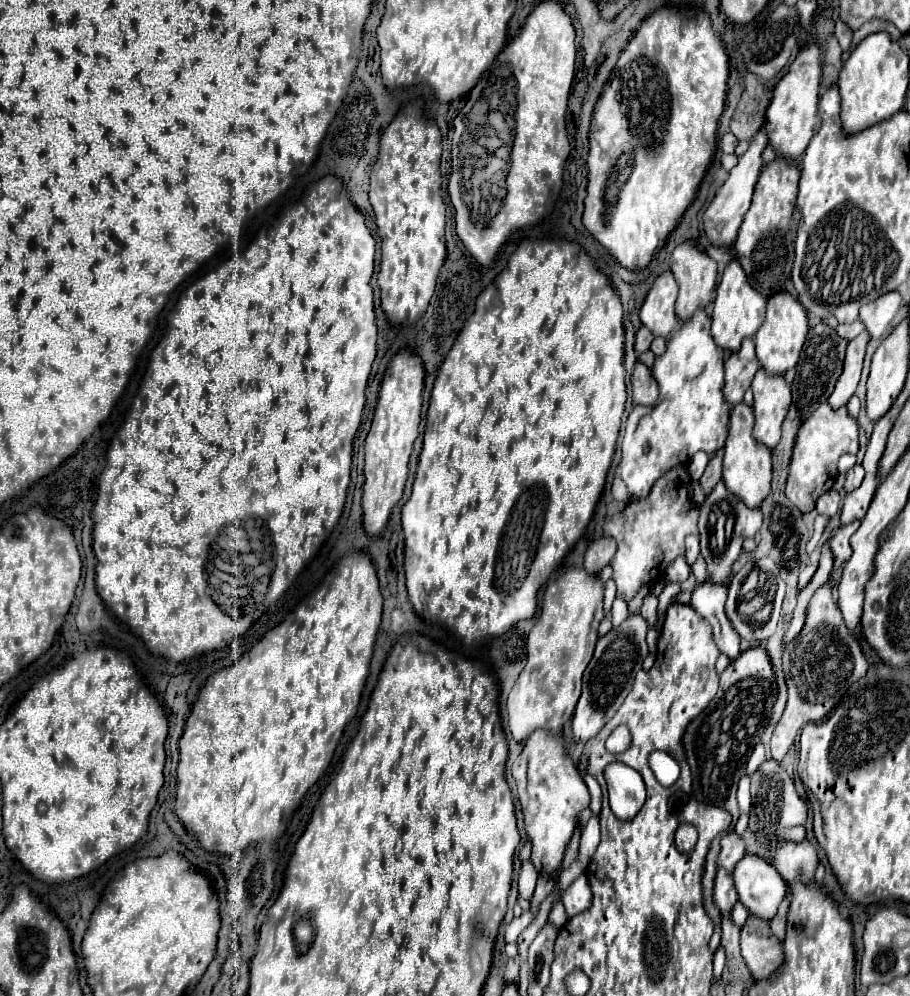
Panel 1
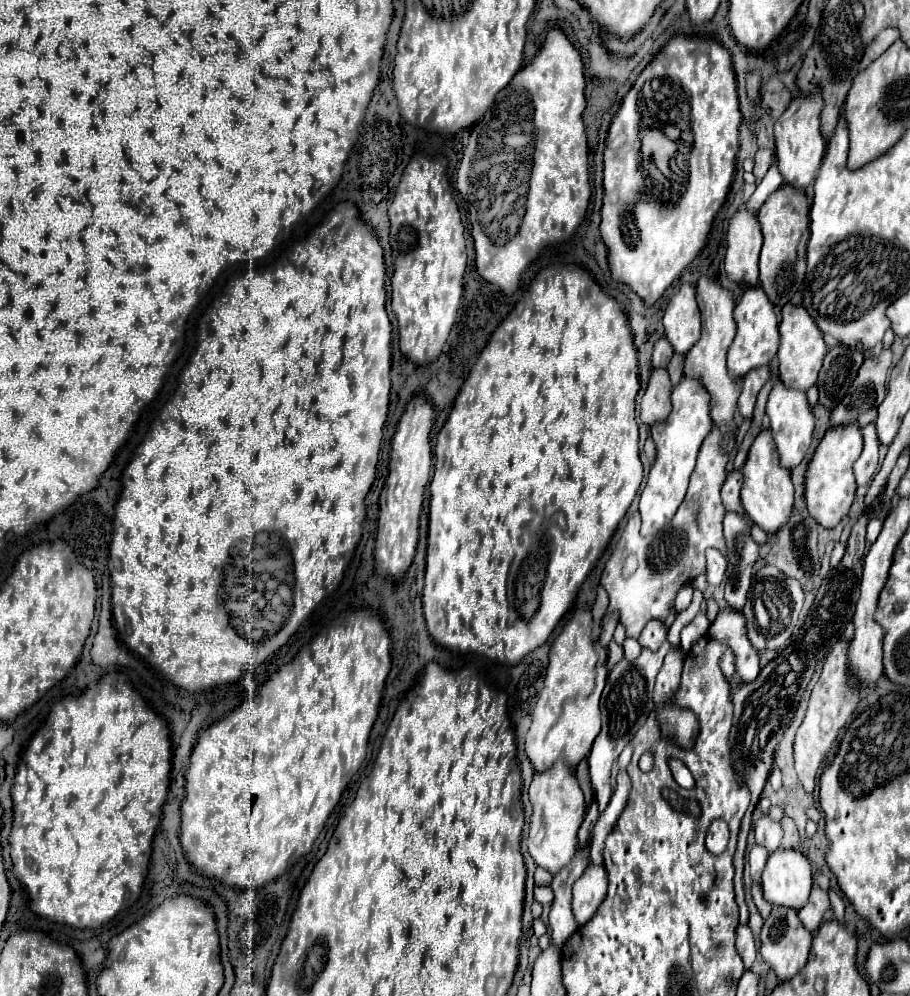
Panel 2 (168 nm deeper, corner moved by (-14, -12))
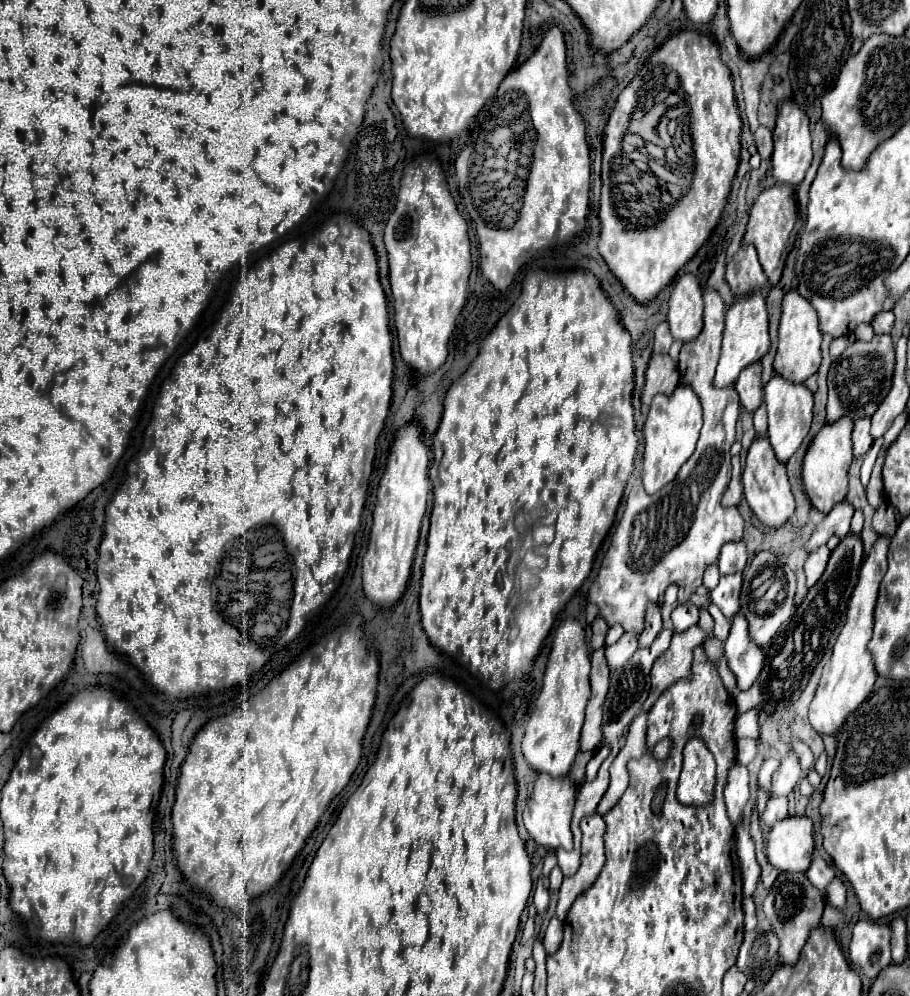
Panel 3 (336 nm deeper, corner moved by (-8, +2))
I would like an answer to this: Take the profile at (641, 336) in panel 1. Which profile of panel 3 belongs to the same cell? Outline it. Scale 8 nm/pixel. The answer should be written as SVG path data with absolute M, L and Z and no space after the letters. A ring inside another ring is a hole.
M661 322L655 330L655 342L653 342L653 354L667 354L673 344L673 336L667 322Z

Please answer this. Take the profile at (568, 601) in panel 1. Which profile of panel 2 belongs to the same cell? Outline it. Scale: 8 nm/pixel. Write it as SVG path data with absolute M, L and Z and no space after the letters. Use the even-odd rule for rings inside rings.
M583 606L571 614L551 644L543 690L537 696L531 726L525 736L525 752L539 772L557 760L575 768L589 754L591 742L599 732L599 698L609 674L607 650L599 644L599 632L593 624L591 606Z

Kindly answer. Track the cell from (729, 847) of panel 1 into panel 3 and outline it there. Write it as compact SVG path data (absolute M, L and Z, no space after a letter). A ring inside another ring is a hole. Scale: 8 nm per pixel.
M791 748L779 762L779 768L777 772L773 774L773 796L781 796L781 794L789 794L799 778L801 778L803 770L801 770L801 764L799 764L799 756L797 752Z

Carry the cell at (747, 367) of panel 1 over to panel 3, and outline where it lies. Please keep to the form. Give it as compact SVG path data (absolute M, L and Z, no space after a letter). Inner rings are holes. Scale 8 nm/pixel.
M749 364L749 368L741 370L741 376L735 384L735 390L739 394L741 406L749 412L755 412L763 402L763 390L761 390L761 364Z

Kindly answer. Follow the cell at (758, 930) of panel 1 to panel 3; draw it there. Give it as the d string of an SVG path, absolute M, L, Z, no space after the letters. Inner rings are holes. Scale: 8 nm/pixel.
M781 872L775 880L775 884L771 886L771 892L767 894L765 902L763 902L763 910L767 914L767 918L773 922L773 930L777 932L779 940L781 940L781 948L779 948L779 956L783 958L783 964L797 964L799 960L799 952L805 946L809 932L817 926L821 926L821 916L825 910L827 902L821 890L817 890L805 872Z

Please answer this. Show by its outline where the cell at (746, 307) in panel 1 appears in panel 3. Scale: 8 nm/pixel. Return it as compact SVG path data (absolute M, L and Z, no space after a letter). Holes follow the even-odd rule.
M753 292L741 300L737 300L727 310L723 348L721 348L721 358L717 364L717 374L715 374L713 386L715 388L733 386L737 382L739 372L745 366L759 362L767 354L769 346L771 346L771 340L769 340L769 318L767 318L767 308L765 308L765 298L763 298L763 292Z

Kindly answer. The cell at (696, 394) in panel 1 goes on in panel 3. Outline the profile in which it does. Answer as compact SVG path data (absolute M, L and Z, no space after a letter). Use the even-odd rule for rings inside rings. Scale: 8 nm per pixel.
M679 384L671 396L655 396L651 410L643 426L645 452L643 452L643 486L649 494L655 494L669 484L679 468L691 458L703 424L699 398L689 386Z

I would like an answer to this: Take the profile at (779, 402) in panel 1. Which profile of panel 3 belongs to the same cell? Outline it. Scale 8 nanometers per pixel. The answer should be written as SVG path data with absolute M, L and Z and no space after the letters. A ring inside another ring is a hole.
M773 376L765 384L765 404L769 412L769 442L777 454L777 458L785 464L801 446L807 436L813 420L813 394L805 384L793 384L781 376Z

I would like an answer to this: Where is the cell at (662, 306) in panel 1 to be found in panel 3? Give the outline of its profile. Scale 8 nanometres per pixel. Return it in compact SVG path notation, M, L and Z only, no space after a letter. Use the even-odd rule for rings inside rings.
M681 274L669 298L667 322L675 340L691 342L703 328L703 290L693 274Z

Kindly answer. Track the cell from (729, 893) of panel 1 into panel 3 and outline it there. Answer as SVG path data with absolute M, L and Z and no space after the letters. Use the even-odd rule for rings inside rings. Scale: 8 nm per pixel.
M787 796L771 798L771 800L767 800L767 808L763 812L763 820L769 826L773 826L777 820L781 820L781 818L787 816L787 810L789 810L789 798Z

